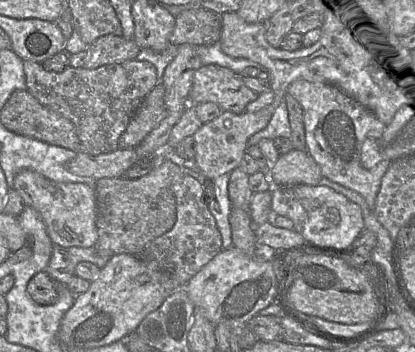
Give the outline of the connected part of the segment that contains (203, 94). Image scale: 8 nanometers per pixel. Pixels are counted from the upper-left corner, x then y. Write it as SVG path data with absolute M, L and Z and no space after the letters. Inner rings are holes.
M203 65L194 74L189 104L212 102L223 111L241 114L259 93L248 88L243 75L219 65Z

